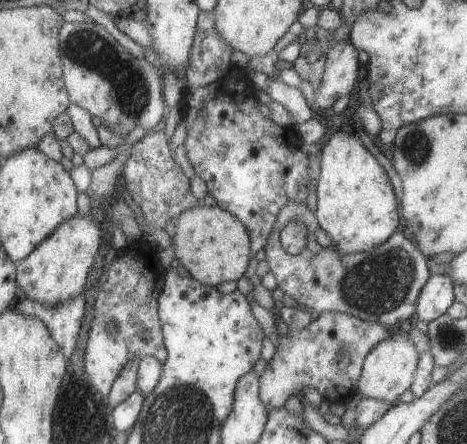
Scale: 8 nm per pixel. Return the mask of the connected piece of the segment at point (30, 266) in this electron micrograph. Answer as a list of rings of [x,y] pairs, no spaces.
[[[76,212],[65,219],[26,259],[16,263],[17,282],[31,299],[46,305],[56,305],[84,294],[87,273],[98,253],[102,233],[89,215]]]

